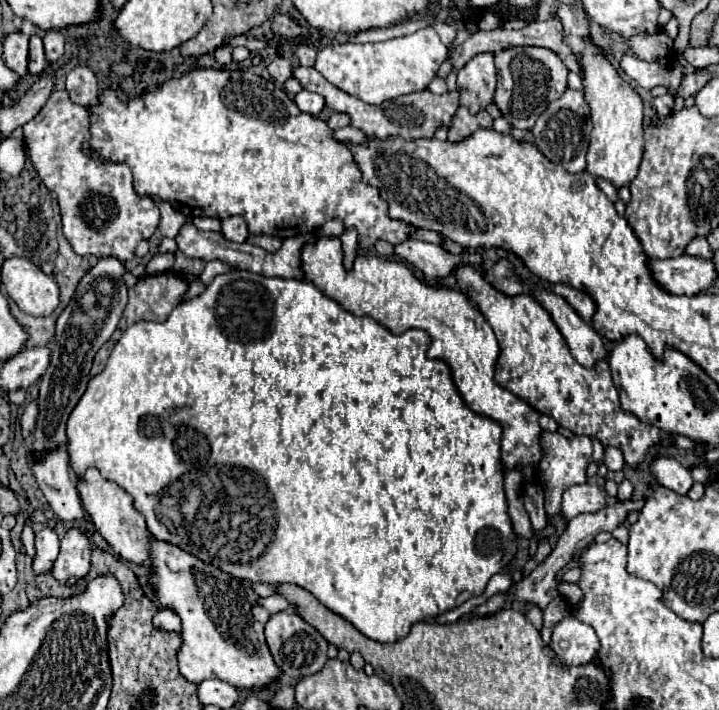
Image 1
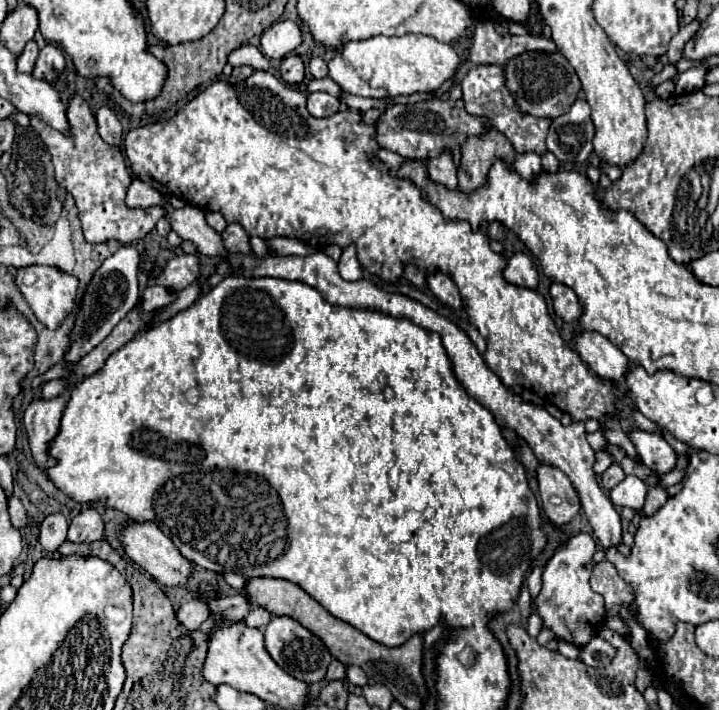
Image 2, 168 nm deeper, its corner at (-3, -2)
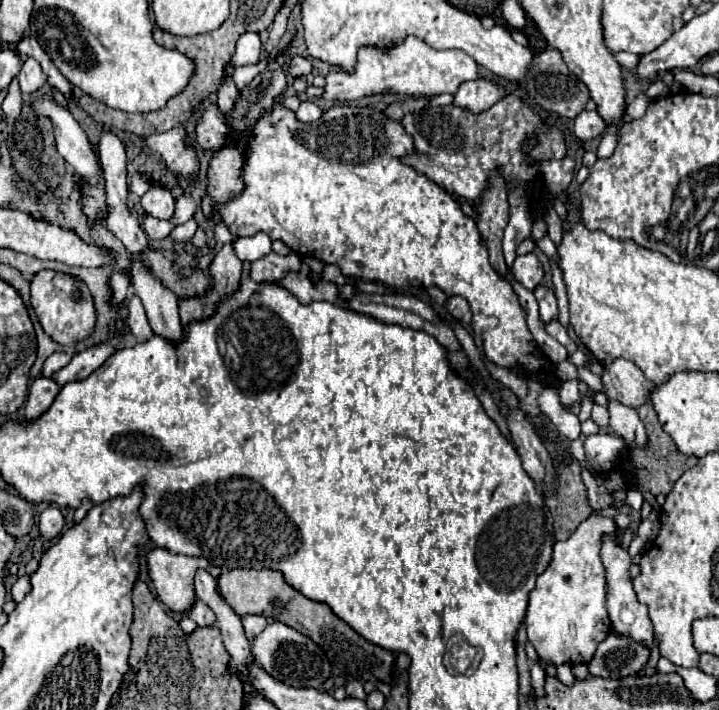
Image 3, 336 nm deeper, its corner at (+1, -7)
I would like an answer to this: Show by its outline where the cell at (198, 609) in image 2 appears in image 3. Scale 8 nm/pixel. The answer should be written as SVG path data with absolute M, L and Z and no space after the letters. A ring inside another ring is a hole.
M197 600L197 602L193 604L193 608L191 608L191 612L189 612L189 618L195 620L197 626L211 626L211 624L215 624L215 614L213 614L213 610L211 610L205 602L201 602L201 600Z

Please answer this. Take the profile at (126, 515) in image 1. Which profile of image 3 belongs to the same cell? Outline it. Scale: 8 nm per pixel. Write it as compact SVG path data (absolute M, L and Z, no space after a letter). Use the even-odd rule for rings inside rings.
M153 548L147 554L147 566L159 600L173 612L189 612L195 604L193 578L197 568L205 568L205 558L173 554L165 548Z

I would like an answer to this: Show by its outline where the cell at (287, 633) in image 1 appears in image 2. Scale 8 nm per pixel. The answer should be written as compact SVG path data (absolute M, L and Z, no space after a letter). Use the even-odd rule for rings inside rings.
M273 617L269 621L265 629L265 649L283 671L305 683L315 683L325 679L325 671L331 663L331 653L325 647L325 643L291 617Z

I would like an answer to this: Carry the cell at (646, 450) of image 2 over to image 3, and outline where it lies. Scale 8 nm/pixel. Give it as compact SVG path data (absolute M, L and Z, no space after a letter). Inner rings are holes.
M609 400L607 410L609 410L609 426L613 428L613 432L617 432L625 440L629 448L647 444L645 426L639 420L635 408L627 408L617 400Z

